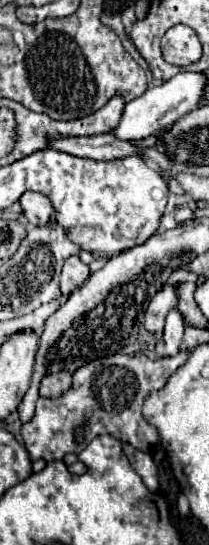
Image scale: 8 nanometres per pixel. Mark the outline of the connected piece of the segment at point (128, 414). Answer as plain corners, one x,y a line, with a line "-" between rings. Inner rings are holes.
182,350
176,356
150,360
144,354
114,354
74,372
72,388
60,398
38,398
36,412
30,422
22,426
22,440
32,460
62,460
66,454
80,454
90,440
100,434
110,434
120,442
130,442
136,450
150,450
160,442
154,426
142,418
142,404
150,392
162,390
168,378
188,360
190,352

